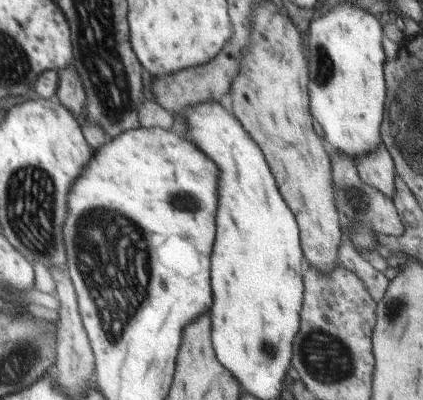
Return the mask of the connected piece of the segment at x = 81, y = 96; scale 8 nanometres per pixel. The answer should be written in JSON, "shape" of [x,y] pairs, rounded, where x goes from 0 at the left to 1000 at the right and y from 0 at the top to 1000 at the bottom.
{"shape":[[[175,163],[144,183],[144,208],[135,230],[142,255],[180,293],[203,273],[206,228]]]}

